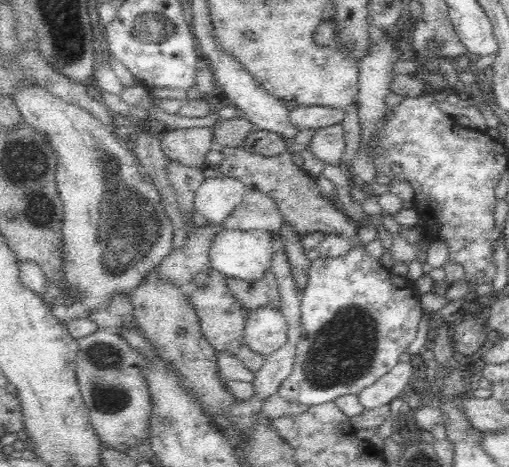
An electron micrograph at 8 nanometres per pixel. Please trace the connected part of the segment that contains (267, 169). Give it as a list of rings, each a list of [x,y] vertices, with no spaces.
[[[224,148],[224,156],[219,169],[224,176],[234,178],[244,184],[246,191],[260,192],[271,197],[282,214],[284,223],[290,224],[298,237],[322,232],[336,234],[348,239],[351,248],[365,248],[366,244],[358,236],[359,224],[351,220],[335,203],[322,199],[316,179],[305,173],[301,166],[294,164],[288,151],[274,157],[264,157],[244,151],[244,148]]]

